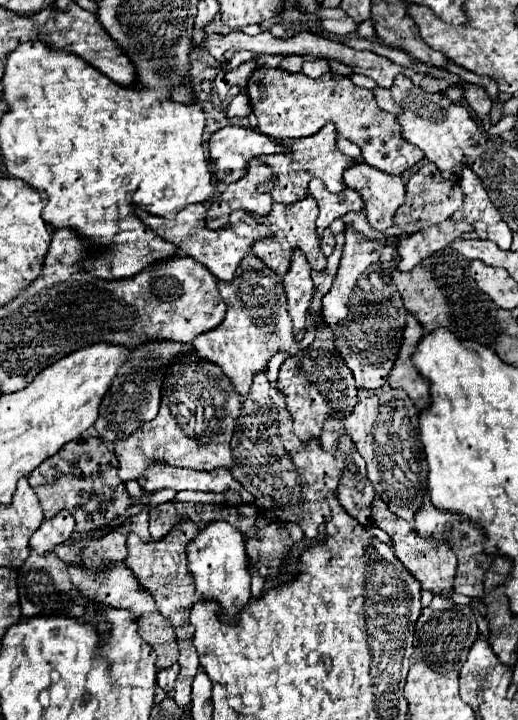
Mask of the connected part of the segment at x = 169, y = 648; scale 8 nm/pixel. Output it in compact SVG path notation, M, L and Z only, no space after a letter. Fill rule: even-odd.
M158 611L138 619L138 633L156 651L156 665L160 669L168 669L178 661L178 643L174 629L168 621L164 621L164 617L160 617Z

